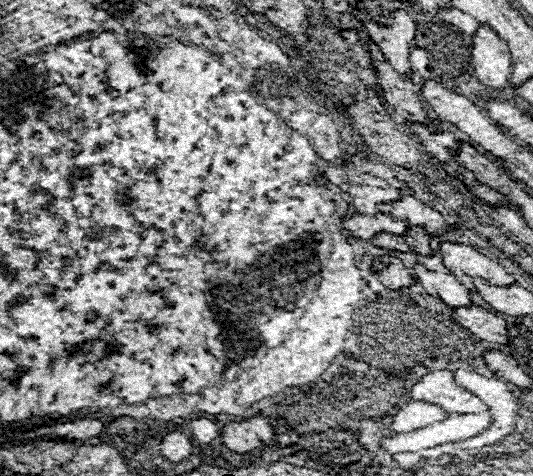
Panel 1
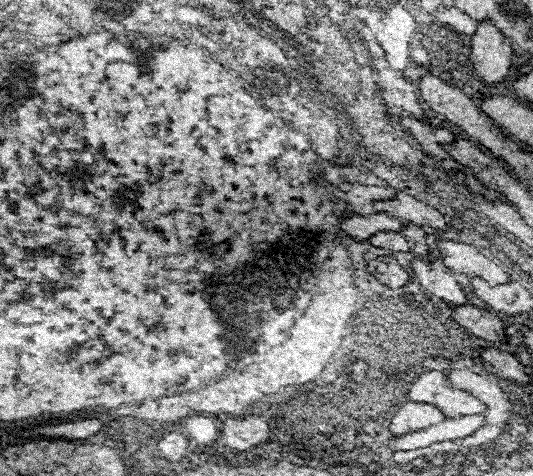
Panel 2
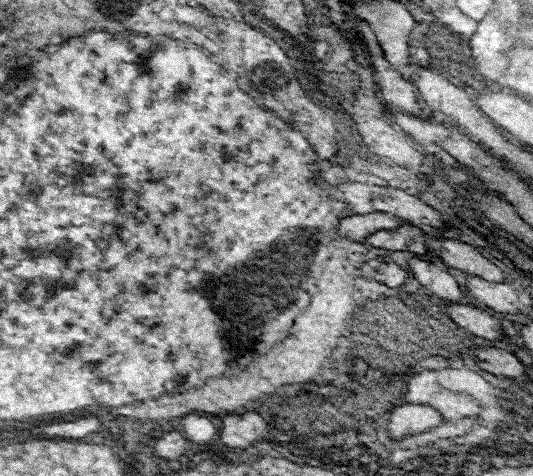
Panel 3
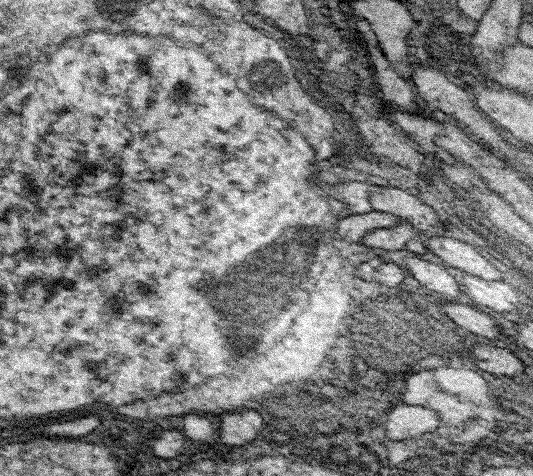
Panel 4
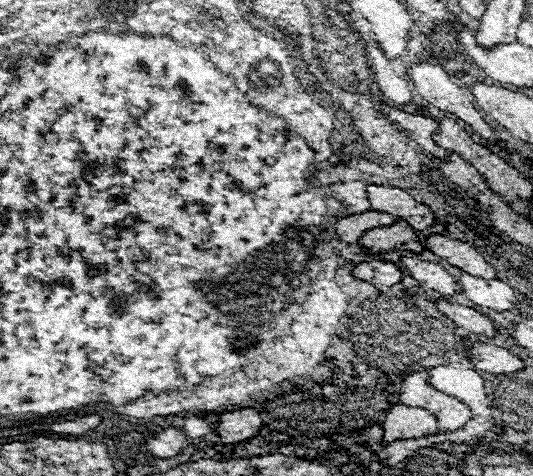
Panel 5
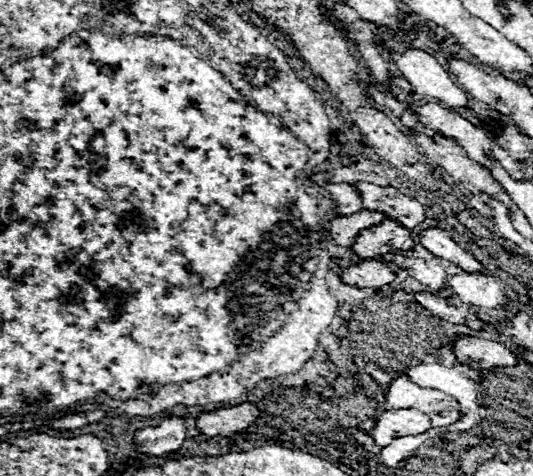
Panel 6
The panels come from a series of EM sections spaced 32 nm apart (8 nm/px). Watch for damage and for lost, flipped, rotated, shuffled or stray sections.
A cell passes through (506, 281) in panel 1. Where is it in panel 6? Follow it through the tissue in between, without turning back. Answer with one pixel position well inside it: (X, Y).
(436, 241)

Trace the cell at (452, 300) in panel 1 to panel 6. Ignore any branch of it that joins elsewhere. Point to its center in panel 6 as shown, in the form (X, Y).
(434, 276)

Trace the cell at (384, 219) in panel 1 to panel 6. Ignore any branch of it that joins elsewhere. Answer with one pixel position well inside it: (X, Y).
(343, 230)

